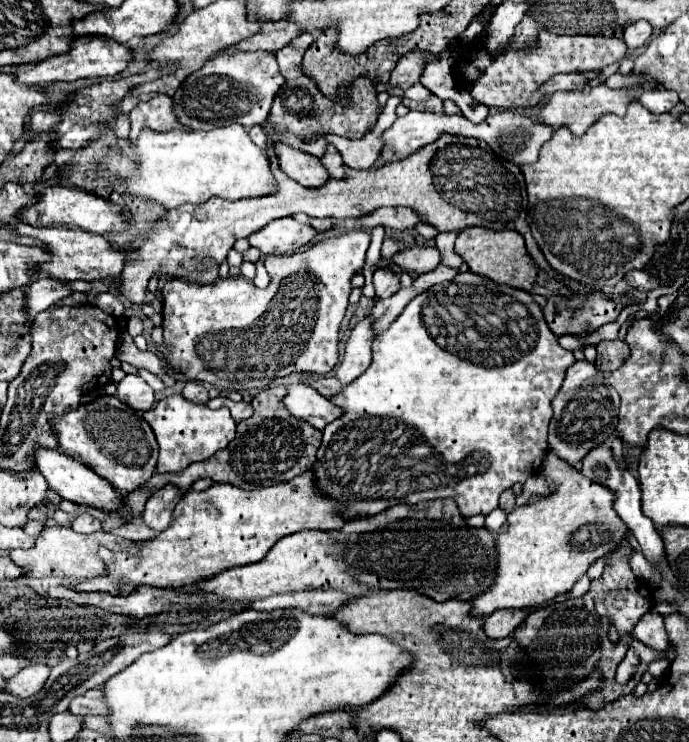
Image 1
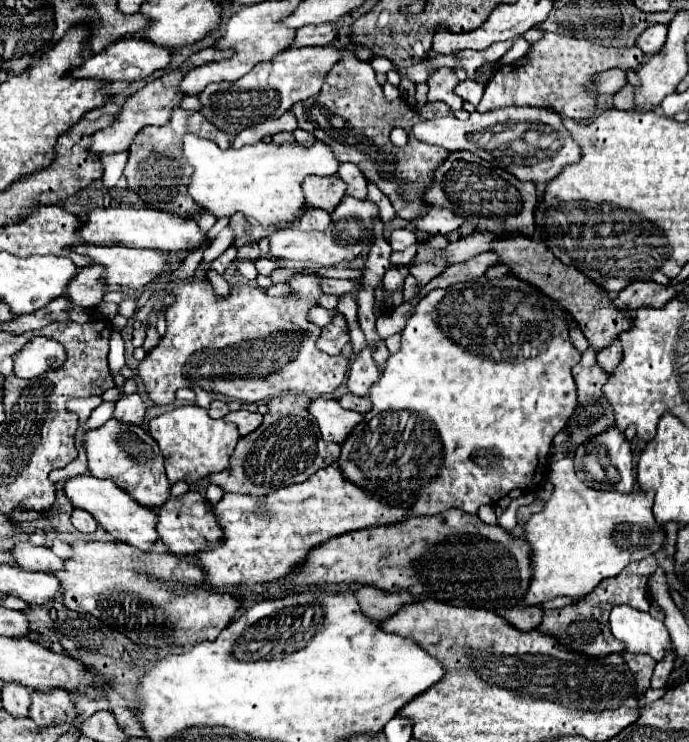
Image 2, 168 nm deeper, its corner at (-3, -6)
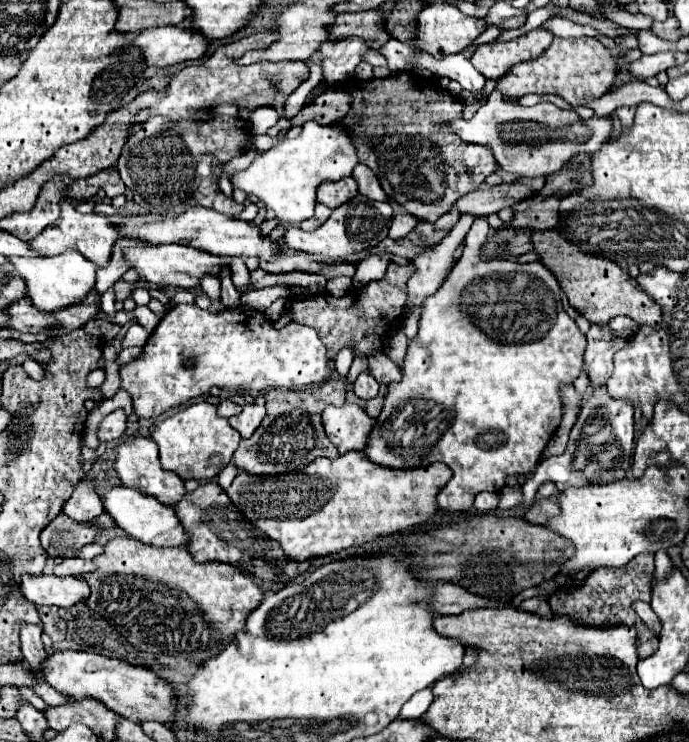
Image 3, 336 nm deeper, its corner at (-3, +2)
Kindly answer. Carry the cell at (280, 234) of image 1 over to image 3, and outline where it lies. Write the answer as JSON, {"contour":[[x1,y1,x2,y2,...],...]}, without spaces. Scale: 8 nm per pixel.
{"contour":[[357,195,351,201,333,209,331,217,315,231,307,233,299,227,287,229,281,243,293,251,303,251,309,255,317,255,319,259,337,261,337,259,345,259,347,255,367,251,367,249,375,247,377,243,381,243,387,237,387,231,391,227,391,219,393,219,393,209,387,201,381,203,381,201,371,201,363,195]]}

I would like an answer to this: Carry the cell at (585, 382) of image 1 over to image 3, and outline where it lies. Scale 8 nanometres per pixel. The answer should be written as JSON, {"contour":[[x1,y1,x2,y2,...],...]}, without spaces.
{"contour":[[591,325,587,333,587,349,585,349,585,365,591,391,603,387,607,383,607,377,611,377,611,363,615,351,623,347,625,339,619,339,611,333,609,325]]}

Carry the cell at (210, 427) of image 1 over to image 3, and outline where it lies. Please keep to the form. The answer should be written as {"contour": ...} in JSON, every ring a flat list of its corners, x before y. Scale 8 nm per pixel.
{"contour":[[207,401,193,403,183,411,163,419,161,423,155,425,151,437,159,445,159,457,163,469,177,473,181,479,197,479,197,481,213,479,231,461,231,455,235,453,241,441,241,435,229,425,225,417,219,417,215,405]]}

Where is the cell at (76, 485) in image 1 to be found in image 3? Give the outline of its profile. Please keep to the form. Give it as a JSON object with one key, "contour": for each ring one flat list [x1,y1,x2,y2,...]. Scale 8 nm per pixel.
{"contour":[[111,485,105,489,105,493,101,495,101,503,103,509,109,513,109,517,133,539,145,543,145,545,153,545,153,547,175,547,181,545,183,541,187,541,187,537,183,537,183,527,179,525,179,519,173,515,175,511,171,511,167,505,155,501,155,497,149,497,145,493,139,493,131,487,123,487,123,485]]}

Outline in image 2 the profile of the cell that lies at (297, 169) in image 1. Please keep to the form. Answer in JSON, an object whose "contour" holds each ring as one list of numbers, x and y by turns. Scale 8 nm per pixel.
{"contour":[[339,175,333,177,307,177,303,181,303,193,309,207,319,207,331,213,345,197,347,185]]}

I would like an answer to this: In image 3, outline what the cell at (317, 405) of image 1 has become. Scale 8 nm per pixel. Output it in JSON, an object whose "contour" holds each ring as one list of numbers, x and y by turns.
{"contour":[[353,403,327,405,323,411,323,427,327,437,337,445,339,453,363,449,367,433,375,421,363,411,363,407]]}

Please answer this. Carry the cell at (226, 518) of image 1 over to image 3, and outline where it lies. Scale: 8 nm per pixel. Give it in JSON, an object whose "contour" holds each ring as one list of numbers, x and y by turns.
{"contour":[[349,451,337,459,319,457,301,473,287,479,239,473,227,495,265,537,281,545,287,559,307,561,429,521,439,509,435,495,449,479,451,469,443,463,413,471,395,471,371,465,371,461,363,461,363,453]]}

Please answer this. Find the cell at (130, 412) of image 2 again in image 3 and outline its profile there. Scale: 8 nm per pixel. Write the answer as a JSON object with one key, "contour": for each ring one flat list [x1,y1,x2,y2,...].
{"contour":[[115,409,113,413,109,413,101,425,99,425,99,431,97,431,97,437,105,443,113,441,113,439,119,439,127,429,127,413,123,409]]}

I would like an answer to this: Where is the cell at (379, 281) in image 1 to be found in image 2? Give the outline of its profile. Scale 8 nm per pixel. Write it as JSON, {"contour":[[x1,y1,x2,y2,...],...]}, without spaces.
{"contour":[[391,267,383,279,383,287,389,291,399,289,403,287,403,281,407,275,409,275,409,267]]}

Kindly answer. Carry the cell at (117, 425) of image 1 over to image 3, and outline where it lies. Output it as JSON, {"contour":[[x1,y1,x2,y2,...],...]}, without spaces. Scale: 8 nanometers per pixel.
{"contour":[[135,435,135,437,129,437,127,441,121,441,121,443,115,441,113,471,117,473,117,477,121,479,121,483,125,487,133,487,145,495,151,495,157,501,161,501,163,505,175,505,175,501,179,501,179,497,183,497,183,493,185,493,183,479,179,479,175,473,165,471,161,467,157,443,151,437]]}

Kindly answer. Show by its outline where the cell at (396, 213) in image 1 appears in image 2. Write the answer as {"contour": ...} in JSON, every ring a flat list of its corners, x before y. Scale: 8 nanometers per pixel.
{"contour":[[431,207,429,213,417,221,411,221,419,231,425,231,429,235,435,233,451,233,455,229,459,229,463,225,463,217,459,217,459,213,451,213,447,209,439,209,439,207]]}

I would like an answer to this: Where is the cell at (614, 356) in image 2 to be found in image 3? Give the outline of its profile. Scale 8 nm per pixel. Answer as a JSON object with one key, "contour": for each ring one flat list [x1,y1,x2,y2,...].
{"contour":[[615,317,615,319,609,321,609,327,611,327,611,331,613,331,617,337,627,339,627,337,631,337,631,335,635,333,635,329,637,329,639,325,637,325,633,319,629,319,629,317]]}

